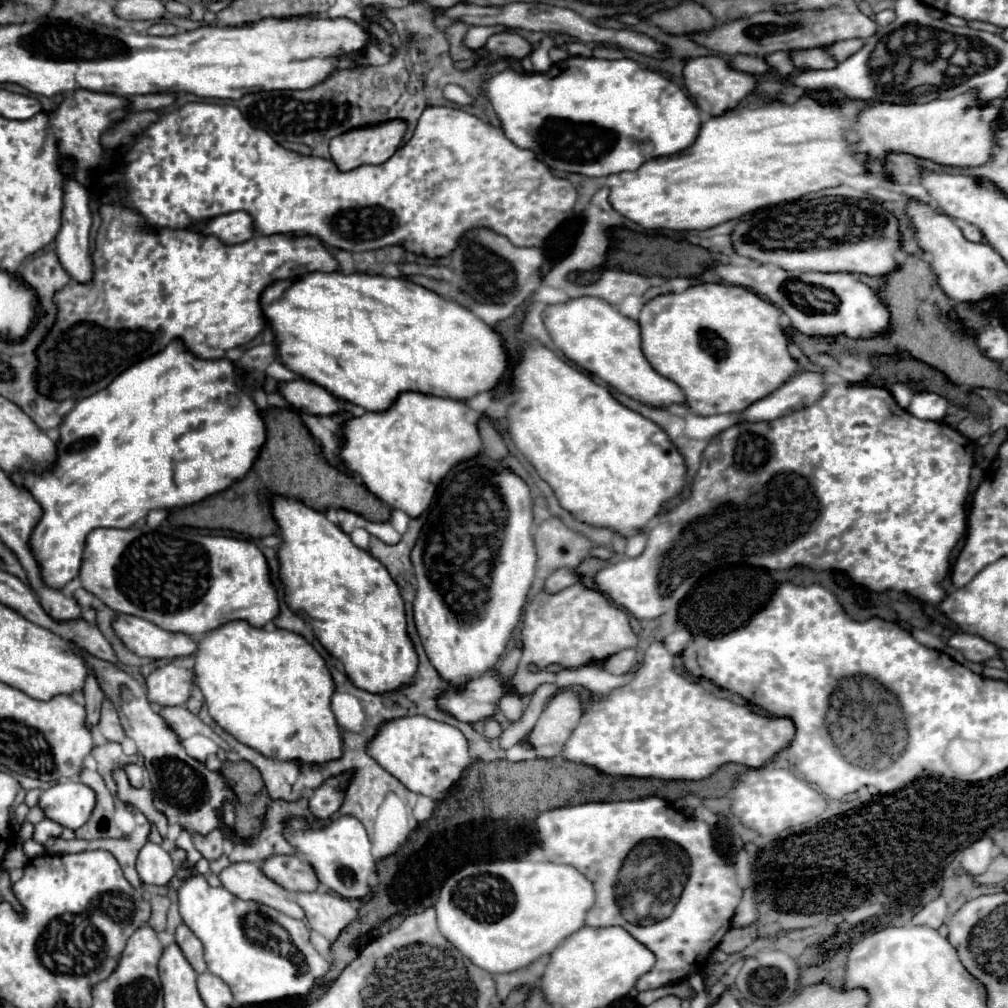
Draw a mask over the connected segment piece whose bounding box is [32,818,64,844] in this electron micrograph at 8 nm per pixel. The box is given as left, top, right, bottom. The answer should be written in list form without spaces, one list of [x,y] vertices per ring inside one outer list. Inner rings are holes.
[[[44,818],[42,822],[36,824],[36,830],[34,830],[34,836],[32,836],[32,838],[34,838],[36,842],[42,842],[42,844],[44,844],[44,842],[46,842],[48,838],[52,838],[52,836],[58,838],[58,836],[62,834],[62,830],[64,830],[64,828],[62,828],[58,822],[54,822],[54,820],[50,820],[50,818]]]

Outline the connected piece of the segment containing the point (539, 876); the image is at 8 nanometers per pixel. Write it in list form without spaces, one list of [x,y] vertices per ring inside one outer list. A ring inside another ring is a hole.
[[[536,836],[536,846],[534,841],[532,840],[532,846],[529,846],[528,854],[524,853],[522,856],[519,858],[510,858],[506,860],[506,862],[490,862],[490,864],[474,864],[474,866],[466,866],[466,868],[462,868],[462,870],[458,870],[456,874],[452,874],[446,882],[444,882],[444,886],[440,888],[440,894],[438,894],[438,902],[436,902],[436,912],[438,912],[438,928],[440,928],[440,932],[470,960],[470,962],[474,962],[476,966],[480,966],[480,968],[484,968],[484,970],[488,970],[490,974],[506,974],[506,972],[514,972],[514,970],[520,970],[520,968],[526,968],[526,966],[530,966],[532,962],[536,962],[540,956],[544,956],[544,954],[550,954],[566,936],[570,936],[572,932],[576,932],[576,930],[580,930],[582,926],[584,926],[584,920],[586,920],[586,912],[590,910],[590,906],[594,906],[594,886],[592,886],[592,882],[582,874],[582,872],[578,872],[578,870],[574,870],[574,866],[566,866],[566,864],[556,864],[556,862],[550,862],[548,860],[548,856],[544,854],[544,850],[542,850],[542,845],[540,845],[537,841],[538,837]]]

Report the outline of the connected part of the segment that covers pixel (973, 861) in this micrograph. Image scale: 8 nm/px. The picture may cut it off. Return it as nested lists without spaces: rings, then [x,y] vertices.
[[[982,838],[978,842],[974,842],[972,846],[968,846],[964,852],[962,852],[962,868],[966,870],[966,874],[970,876],[978,876],[978,874],[984,874],[992,862],[996,854],[996,846],[992,844],[990,838]]]

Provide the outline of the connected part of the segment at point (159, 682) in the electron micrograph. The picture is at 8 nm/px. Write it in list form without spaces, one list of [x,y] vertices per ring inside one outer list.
[[[170,662],[146,678],[148,700],[158,706],[184,706],[190,698],[190,682],[194,672]]]

